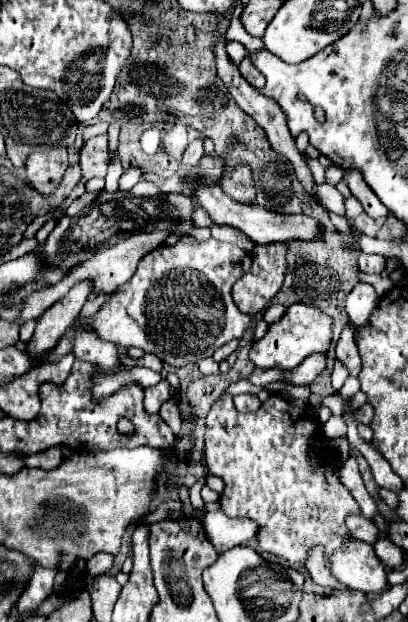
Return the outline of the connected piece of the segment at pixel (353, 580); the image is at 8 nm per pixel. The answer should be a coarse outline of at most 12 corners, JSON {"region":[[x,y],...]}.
{"region":[[348,541],[328,571],[348,589],[380,593],[386,569],[364,541]]}

